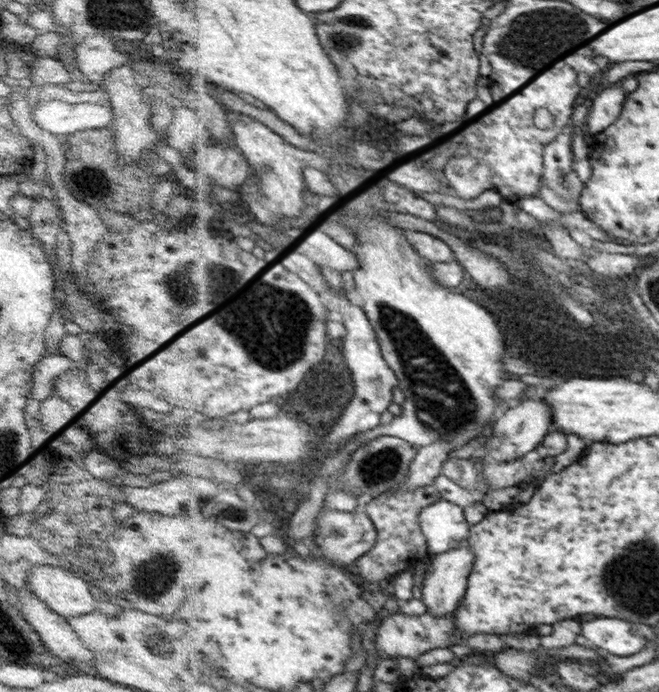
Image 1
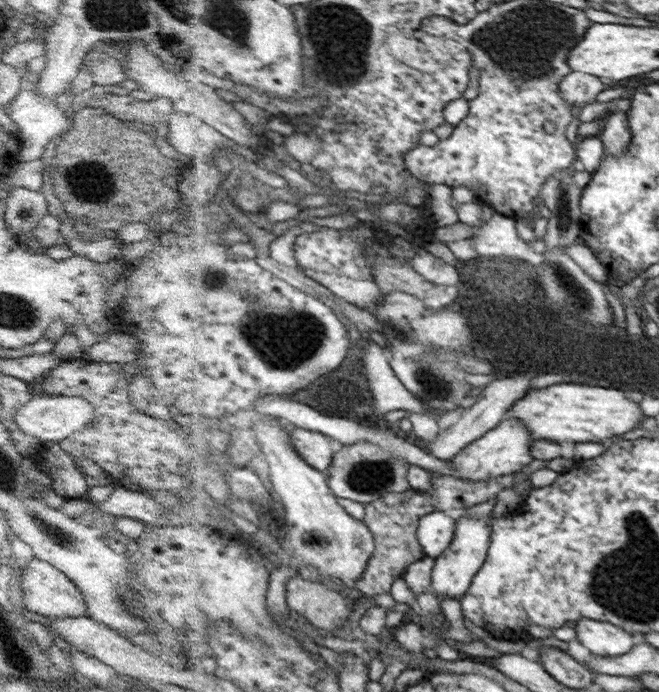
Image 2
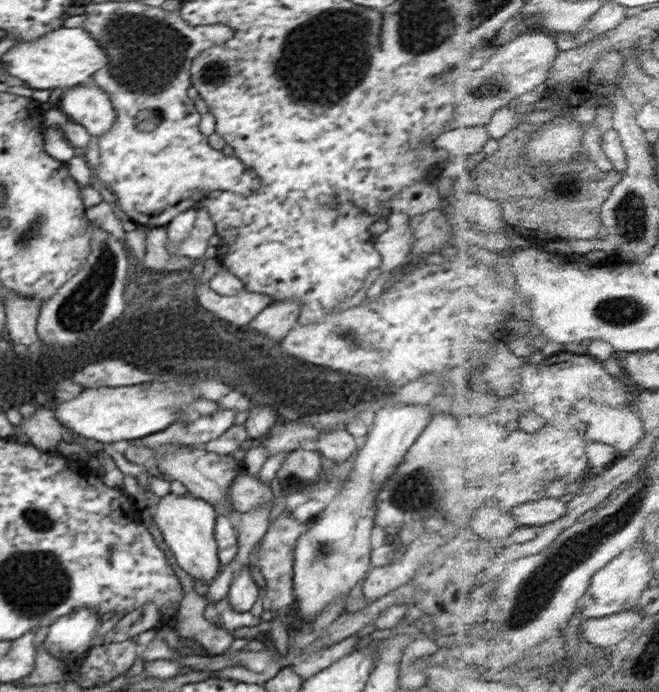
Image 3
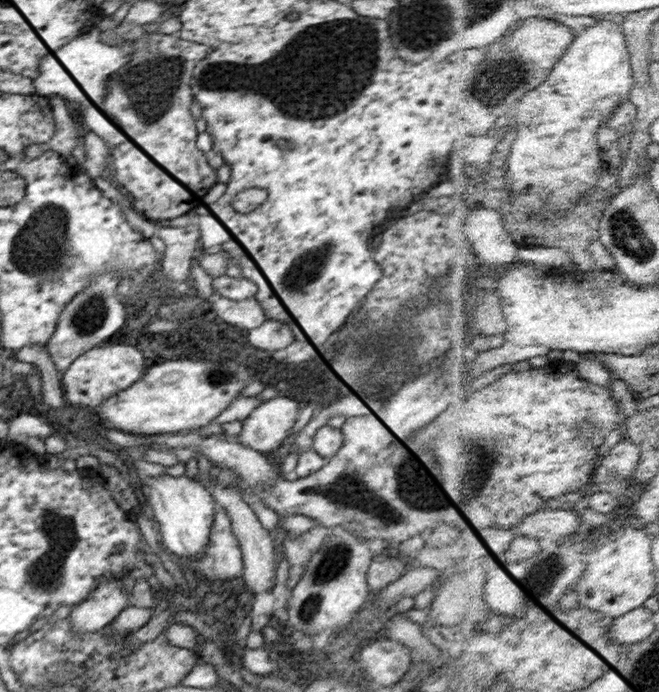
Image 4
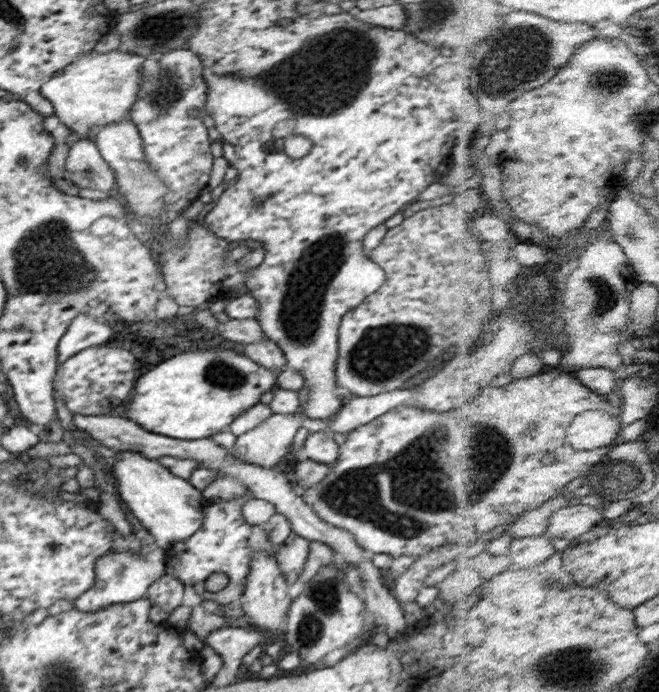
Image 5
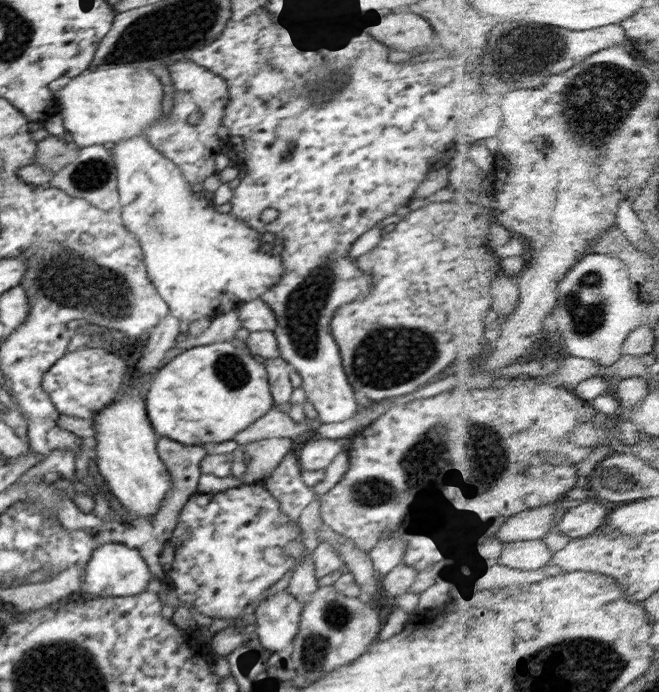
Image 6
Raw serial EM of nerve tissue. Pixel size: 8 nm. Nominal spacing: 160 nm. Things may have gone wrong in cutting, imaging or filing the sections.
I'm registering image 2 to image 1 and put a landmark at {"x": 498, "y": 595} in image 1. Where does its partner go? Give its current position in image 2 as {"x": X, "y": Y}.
{"x": 499, "y": 597}

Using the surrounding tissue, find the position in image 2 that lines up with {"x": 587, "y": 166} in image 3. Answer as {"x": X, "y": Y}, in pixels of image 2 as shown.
{"x": 71, "y": 166}

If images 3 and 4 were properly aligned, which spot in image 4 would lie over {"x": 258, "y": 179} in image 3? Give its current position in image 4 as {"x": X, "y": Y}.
{"x": 253, "y": 184}

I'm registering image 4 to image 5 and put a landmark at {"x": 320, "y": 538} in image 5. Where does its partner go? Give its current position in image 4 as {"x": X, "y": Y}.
{"x": 324, "y": 535}

